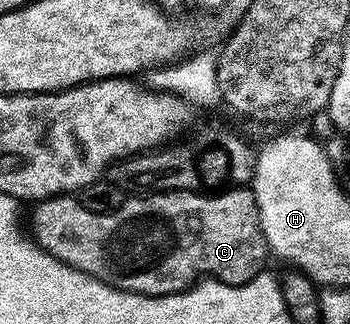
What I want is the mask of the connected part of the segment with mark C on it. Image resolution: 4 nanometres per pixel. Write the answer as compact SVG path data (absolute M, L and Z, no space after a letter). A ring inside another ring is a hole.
M231 189L221 193L195 193L193 191L163 191L160 195L143 195L131 198L116 213L105 215L104 213L92 213L78 197L63 197L60 199L47 199L45 203L39 203L33 208L34 211L34 232L33 238L51 255L55 255L61 263L66 263L69 267L74 267L78 271L83 271L86 275L91 275L94 279L99 279L102 283L109 283L118 291L129 291L132 295L149 295L152 299L163 299L166 295L180 295L183 291L189 291L199 281L217 281L226 283L230 287L243 287L248 285L257 275L263 274L267 270L266 255L268 248L260 213L258 212L258 202L250 189Z

